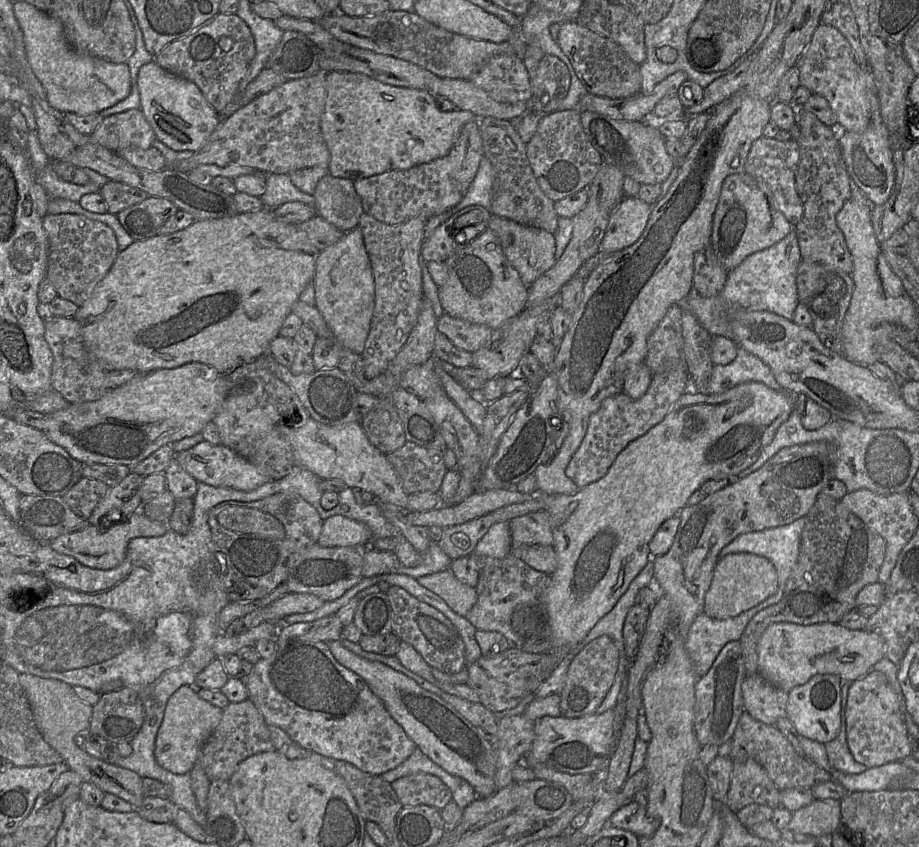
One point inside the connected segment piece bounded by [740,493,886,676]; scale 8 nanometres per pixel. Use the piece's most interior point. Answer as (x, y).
(839, 554)

